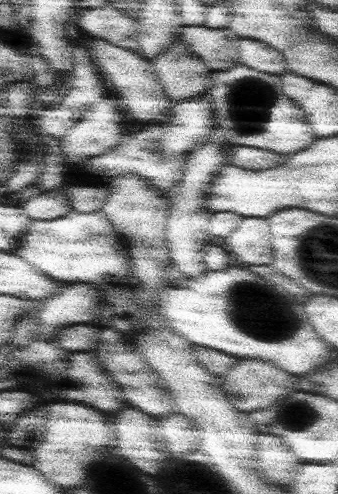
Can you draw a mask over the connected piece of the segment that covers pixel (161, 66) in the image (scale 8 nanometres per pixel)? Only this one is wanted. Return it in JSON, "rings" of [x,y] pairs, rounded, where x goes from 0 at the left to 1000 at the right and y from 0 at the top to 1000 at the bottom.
{"rings":[[[538,79],[521,81],[444,123],[456,132],[470,168],[515,213],[577,194],[586,198],[586,190],[615,178],[615,134]]]}

